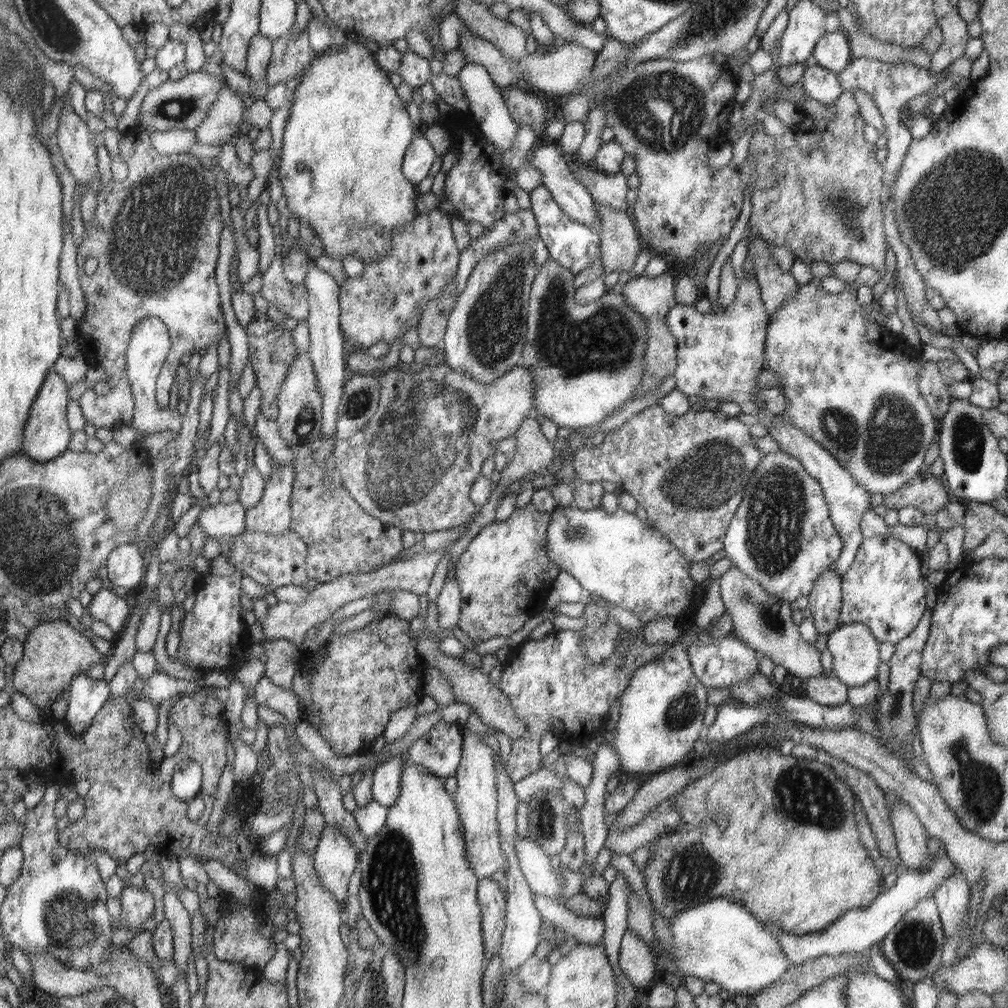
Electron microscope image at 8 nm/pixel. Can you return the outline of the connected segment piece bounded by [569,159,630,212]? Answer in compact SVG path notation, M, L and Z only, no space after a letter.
M569 160L572 174L594 197L596 204L604 204L616 210L630 211L626 203L626 192L628 192L628 177L622 172L610 174L594 172L586 168L584 162L572 162Z

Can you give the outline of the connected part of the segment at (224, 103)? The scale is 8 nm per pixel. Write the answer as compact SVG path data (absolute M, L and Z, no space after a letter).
M224 82L218 100L208 109L207 120L194 130L196 140L220 147L230 143L232 135L240 132L244 109L242 99Z

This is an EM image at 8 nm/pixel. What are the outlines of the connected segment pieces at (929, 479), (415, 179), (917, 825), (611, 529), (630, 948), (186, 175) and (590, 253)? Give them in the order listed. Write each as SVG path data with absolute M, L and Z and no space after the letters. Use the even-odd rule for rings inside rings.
M931 473L920 474L903 489L883 497L883 504L888 509L906 508L914 506L922 510L924 514L936 514L936 511L944 507L952 498L944 481Z
M417 135L411 142L407 156L404 157L403 174L411 179L412 183L420 183L432 168L436 160L436 150L424 136Z
M894 797L892 801L889 818L902 860L901 870L920 870L923 867L922 864L928 862L926 842L929 842L922 820L918 818L912 807L899 797Z
M574 505L568 507L554 507L552 511L551 518L551 526L548 528L548 536L547 536L548 544L547 544L547 554L551 557L552 562L556 563L556 566L560 566L560 570L564 570L569 572L580 584L583 586L586 595L592 594L595 596L600 596L604 600L615 604L616 606L620 606L626 613L630 610L638 617L638 620L642 621L642 625L651 622L656 616L672 616L677 620L678 625L684 626L682 622L687 620L687 618L692 619L692 623L690 623L690 629L696 629L694 624L694 616L696 615L696 610L692 606L692 596L696 590L696 585L698 582L694 581L694 579L690 576L689 567L690 560L688 560L687 556L681 551L678 547L675 546L674 543L671 542L670 539L667 538L666 535L662 534L662 532L656 530L654 526L651 526L650 522L644 522L640 518L636 516L636 513L631 511L622 510L619 508L616 512L606 511L601 507L592 508L590 510L582 510L580 507L576 507ZM686 601L691 602L691 610L692 613L689 616L686 616L684 613L684 606L686 605Z
M628 929L621 940L619 968L628 984L635 989L648 989L654 984L658 959L647 942Z
M136 127L124 132L118 140L118 154L129 169L128 176L122 182L112 180L98 191L94 218L85 229L77 252L78 279L84 291L86 310L77 321L76 340L79 342L80 353L90 361L90 365L106 371L105 382L111 389L104 396L86 396L83 401L84 416L96 429L132 427L135 400L127 376L127 347L140 321L148 317L159 318L166 324L171 336L171 350L158 379L158 383L166 382L166 386L158 386L156 390L156 399L161 408L171 406L168 403L168 390L180 356L184 352L208 350L213 343L219 346L219 341L226 333L218 286L214 280L218 240L225 225L222 224L218 208L216 178L210 169L202 168L196 157L189 153L163 155L152 147L147 133L145 129ZM92 254L98 260L98 266L94 274L86 274L84 262Z
M538 186L529 193L532 212L535 214L536 222L539 223L538 231L540 237L547 243L550 260L556 264L570 269L570 273L576 276L584 268L590 266L596 257L601 257L602 246L599 231L587 223L578 222L572 219L552 198L550 191L544 186Z

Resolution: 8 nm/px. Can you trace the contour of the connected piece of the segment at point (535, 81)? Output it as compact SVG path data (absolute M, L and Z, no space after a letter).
M462 27L460 36L462 36L460 37L460 47L457 49L462 52L466 62L484 66L492 80L499 87L507 87L508 85L524 82L538 91L546 92L549 96L557 99L561 95L570 96L572 92L578 92L580 86L585 81L590 80L595 72L595 62L599 56L599 53L588 49L583 44L565 41L565 43L559 44L554 51L549 53L526 52L526 55L520 57L520 61L518 61L518 59L506 57L494 43L476 36L468 27Z

